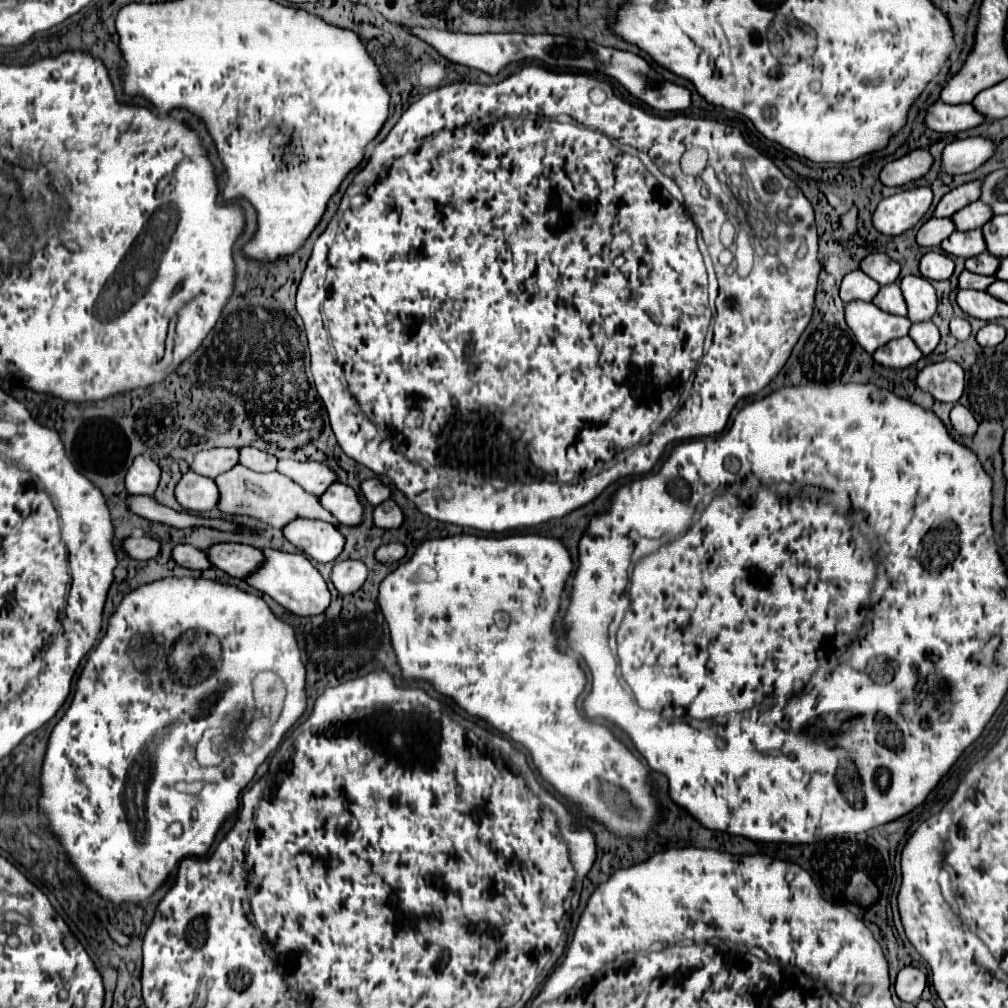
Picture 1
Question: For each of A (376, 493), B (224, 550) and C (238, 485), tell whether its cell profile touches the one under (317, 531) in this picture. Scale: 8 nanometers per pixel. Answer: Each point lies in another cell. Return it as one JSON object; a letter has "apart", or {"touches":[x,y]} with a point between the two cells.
{"A":"apart","B":"apart","C":{"touches":[310,518]}}

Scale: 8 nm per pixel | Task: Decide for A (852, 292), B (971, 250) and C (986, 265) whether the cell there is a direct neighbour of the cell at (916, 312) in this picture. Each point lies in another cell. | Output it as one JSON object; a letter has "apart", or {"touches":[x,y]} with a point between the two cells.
{"A":"apart","B":"apart","C":"apart"}

